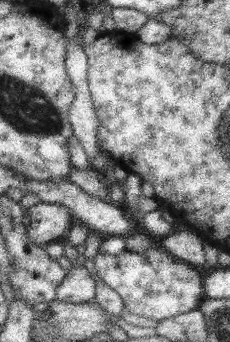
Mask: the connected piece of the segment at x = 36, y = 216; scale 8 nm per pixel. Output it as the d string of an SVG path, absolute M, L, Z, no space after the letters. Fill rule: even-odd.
M39 203L27 209L30 216L29 238L37 246L47 246L55 238L66 236L71 228L73 216L61 204Z

